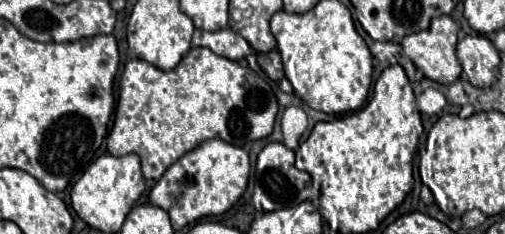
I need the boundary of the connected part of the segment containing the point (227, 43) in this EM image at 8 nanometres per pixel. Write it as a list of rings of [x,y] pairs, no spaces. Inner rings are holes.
[[[223,28],[217,32],[205,32],[205,30],[195,30],[193,34],[193,46],[205,46],[209,50],[213,50],[215,54],[229,58],[229,60],[243,60],[245,56],[249,56],[253,50],[249,46],[249,42],[235,34],[231,28]]]

